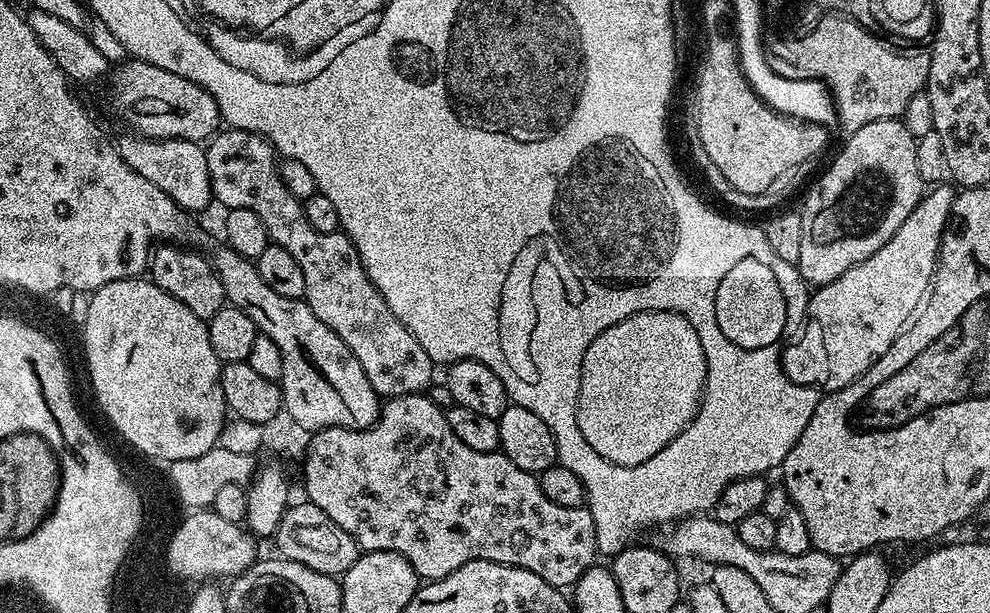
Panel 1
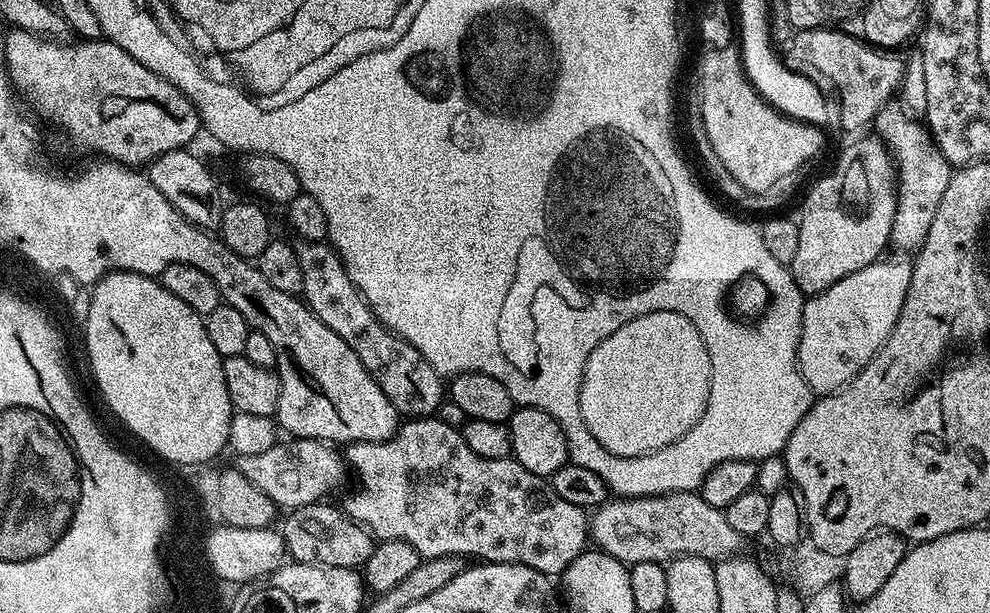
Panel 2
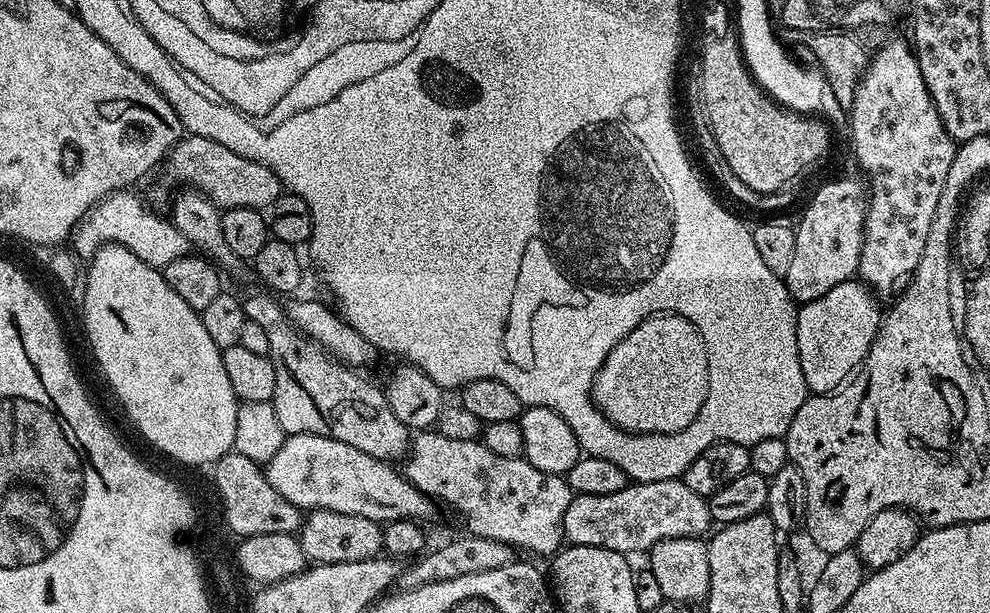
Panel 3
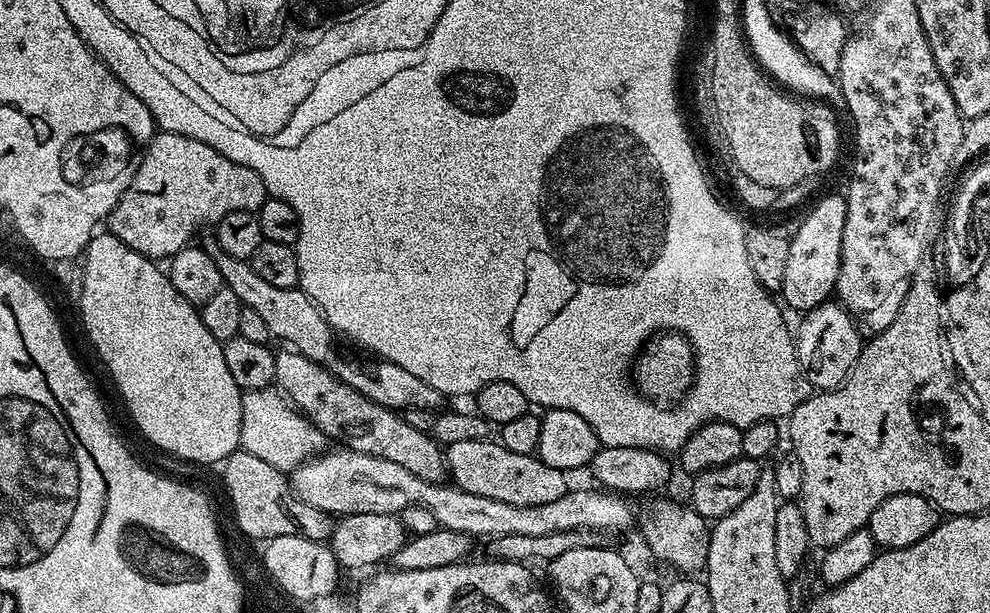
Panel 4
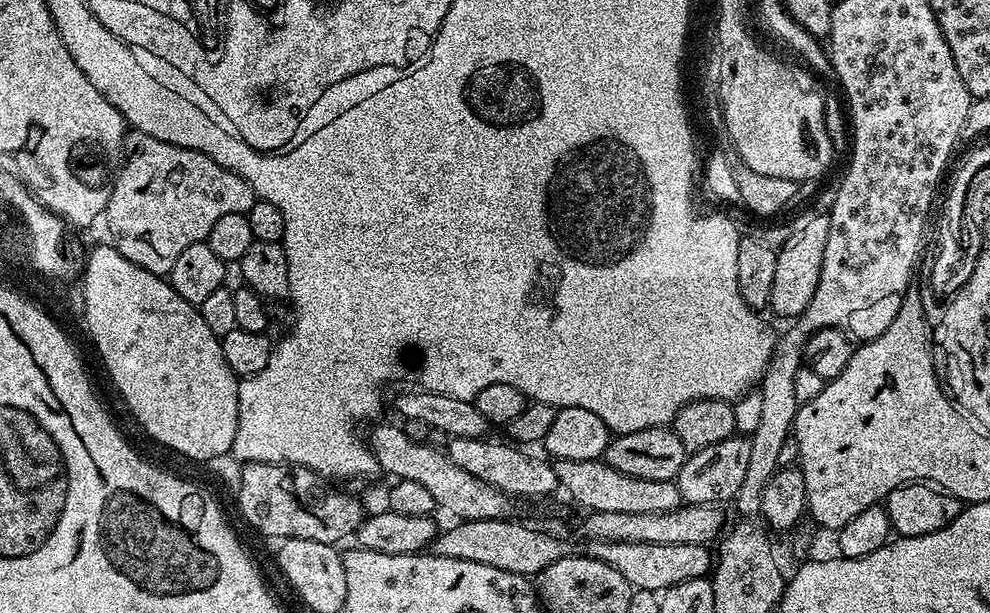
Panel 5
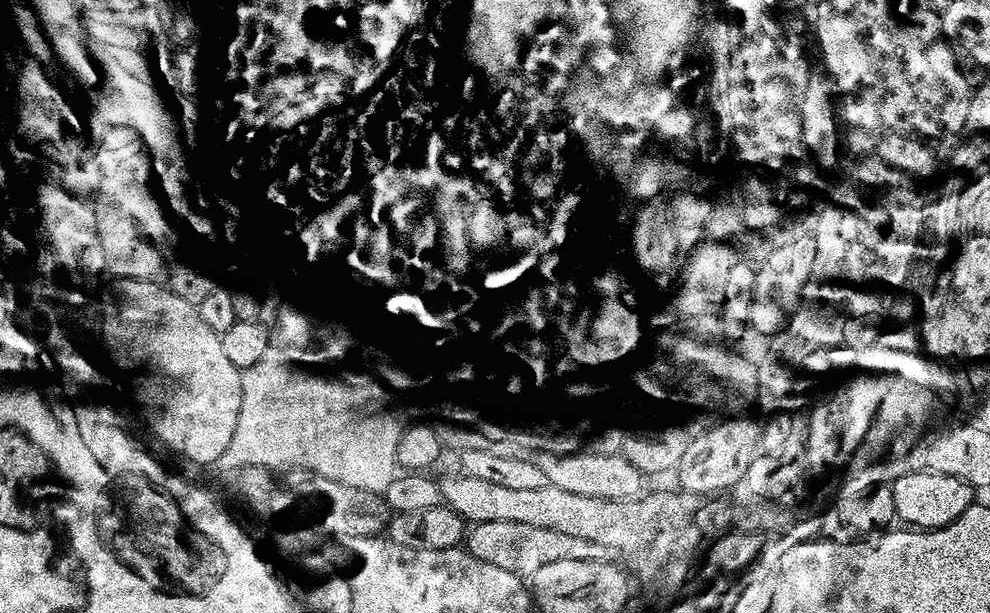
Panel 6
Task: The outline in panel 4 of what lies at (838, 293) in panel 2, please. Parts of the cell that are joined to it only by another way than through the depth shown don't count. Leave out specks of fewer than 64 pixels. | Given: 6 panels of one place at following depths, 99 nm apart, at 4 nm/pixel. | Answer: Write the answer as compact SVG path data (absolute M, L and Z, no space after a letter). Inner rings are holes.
M825 302L803 313L800 329L794 332L796 357L800 363L801 377L816 390L831 390L840 387L852 373L860 356L861 329L844 307L838 302ZM860 331L860 332L859 332ZM812 383L812 384L811 384Z

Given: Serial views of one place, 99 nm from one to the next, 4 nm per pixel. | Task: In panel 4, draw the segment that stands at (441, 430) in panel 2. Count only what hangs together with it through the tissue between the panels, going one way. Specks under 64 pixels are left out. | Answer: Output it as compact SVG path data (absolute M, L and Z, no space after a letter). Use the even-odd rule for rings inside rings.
M467 438L447 445L446 472L457 488L470 494L482 494L482 498L508 502L519 508L554 502L554 498L562 498L562 494L570 491L569 477L562 470L546 466L546 462L542 462L535 454L513 454L499 442L488 438Z

